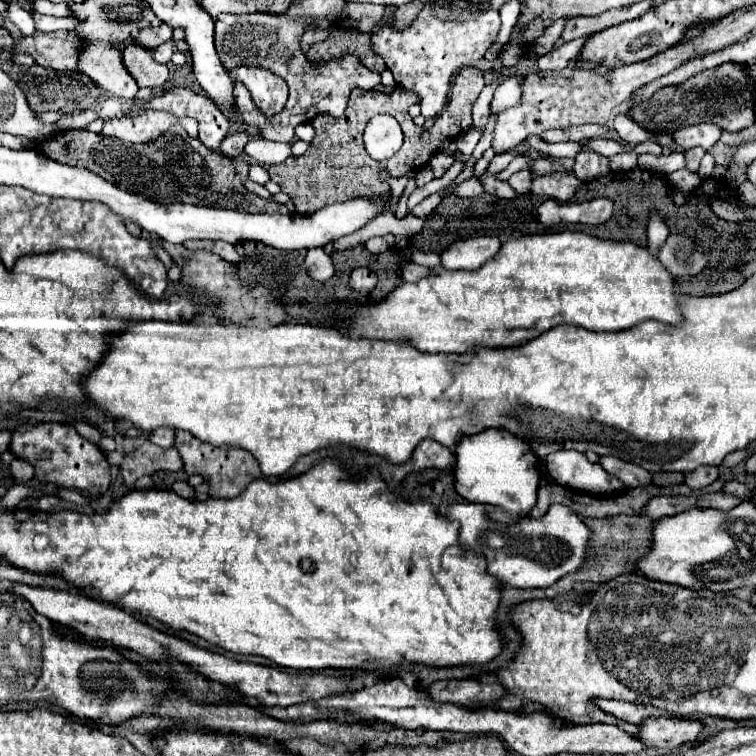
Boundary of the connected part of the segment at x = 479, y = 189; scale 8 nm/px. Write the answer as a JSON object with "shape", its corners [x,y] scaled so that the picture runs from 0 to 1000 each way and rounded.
{"shape":[[[626,234],[626,237],[615,239],[615,242],[610,242],[610,245],[602,250],[602,255],[610,258],[610,261],[631,261],[631,258],[639,255],[639,245],[636,245],[636,239],[634,239],[631,234]]]}

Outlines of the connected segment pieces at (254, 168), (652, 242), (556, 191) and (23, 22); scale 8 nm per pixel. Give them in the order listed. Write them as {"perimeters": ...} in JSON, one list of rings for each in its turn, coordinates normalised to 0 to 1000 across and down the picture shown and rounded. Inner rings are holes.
{"perimeters":[[[[329,213],[329,237],[332,237],[332,239],[340,239],[340,242],[348,245],[348,242],[356,239],[356,229],[353,229],[351,221],[340,218],[337,213]]],[[[869,279],[858,282],[858,332],[866,337],[869,327],[880,319],[880,311],[885,308],[880,292],[872,287]]],[[[731,229],[724,234],[705,234],[702,255],[721,258],[721,261],[729,261],[739,269],[747,269],[758,261],[766,242],[769,239],[761,231],[745,231],[745,229]]],[[[15,4],[15,7],[12,7],[12,22],[15,22],[15,28],[28,38],[30,46],[46,46],[44,22],[41,22],[41,17],[33,15],[28,7]]]]}

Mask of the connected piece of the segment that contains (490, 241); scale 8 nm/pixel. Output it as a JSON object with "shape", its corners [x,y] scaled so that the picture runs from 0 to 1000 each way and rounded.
{"shape":[[[620,313],[604,316],[583,335],[583,351],[589,356],[634,356],[644,348],[657,332],[663,321],[657,313]]]}

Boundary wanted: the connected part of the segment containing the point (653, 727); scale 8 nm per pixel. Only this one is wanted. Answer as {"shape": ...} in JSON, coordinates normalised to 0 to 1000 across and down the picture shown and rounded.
{"shape":[[[856,948],[843,967],[843,978],[856,988],[896,993],[906,983],[917,983],[930,964],[925,954],[896,948]]]}

